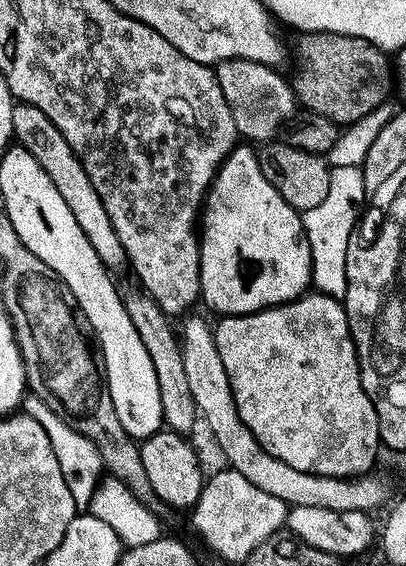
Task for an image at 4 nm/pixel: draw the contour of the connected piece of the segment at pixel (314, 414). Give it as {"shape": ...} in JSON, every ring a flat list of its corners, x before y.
{"shape":[[305,292,299,298,295,298,293,302,285,302,282,306,270,306,267,310,259,310,253,314,224,316,219,321,220,323,215,323,214,326,218,356,222,356,222,368,226,368,226,376,230,380,238,416,242,416,246,428,250,428,250,432,256,437,258,444,262,444,264,450,270,452,270,456,290,464,290,468,298,468,298,472,310,472,331,478,354,478,367,475,371,471,368,469,375,464,376,458,378,462,382,454,378,412,374,412,374,404,362,388,360,361,356,359,356,345,352,339,348,312,344,308,343,301,319,292]]}

